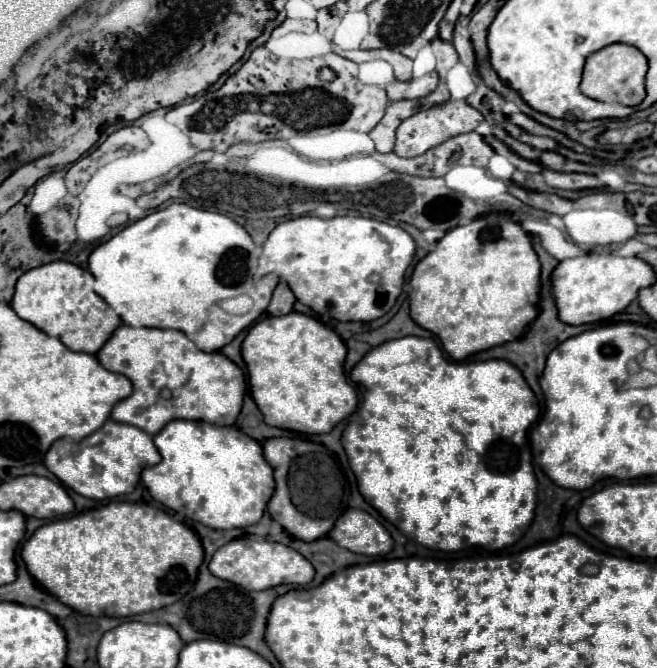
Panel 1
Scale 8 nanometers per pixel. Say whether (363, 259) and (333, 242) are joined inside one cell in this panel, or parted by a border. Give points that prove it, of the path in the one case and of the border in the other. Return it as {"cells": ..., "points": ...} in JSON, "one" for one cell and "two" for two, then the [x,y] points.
{"cells":"one","points":[[369,252],[343,252]]}

